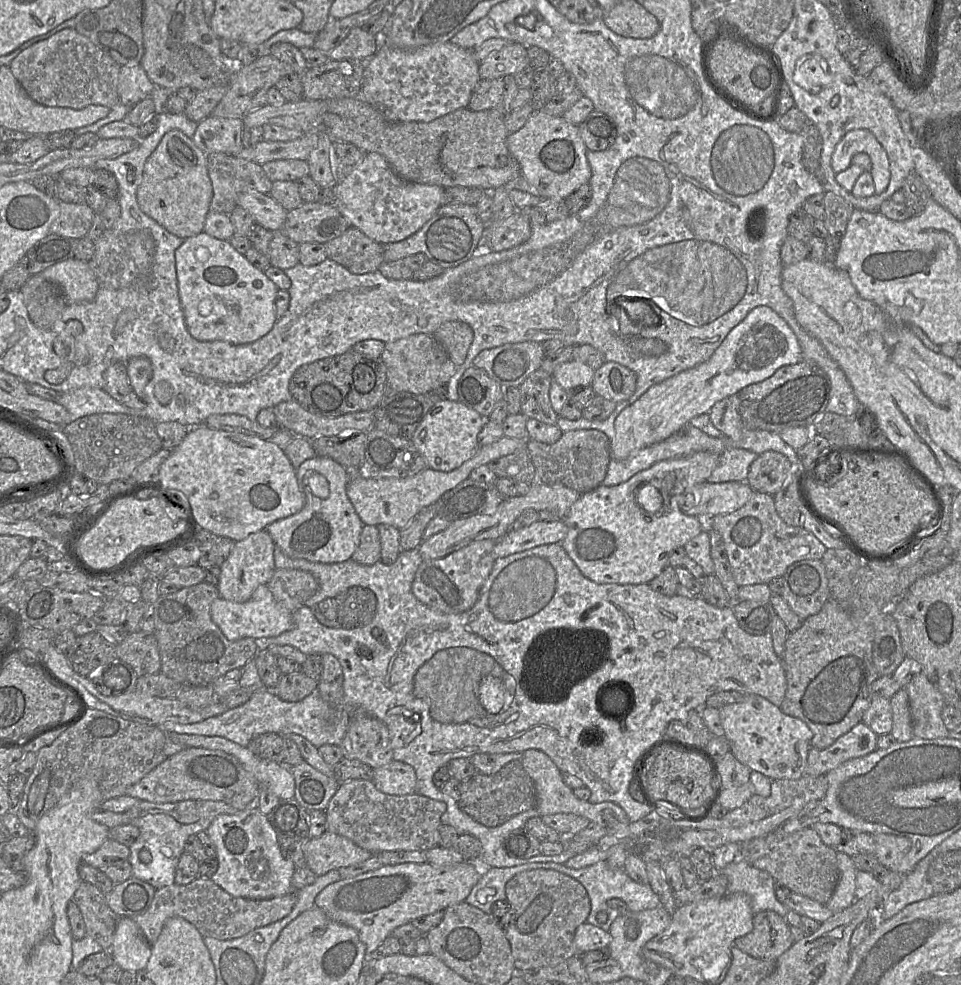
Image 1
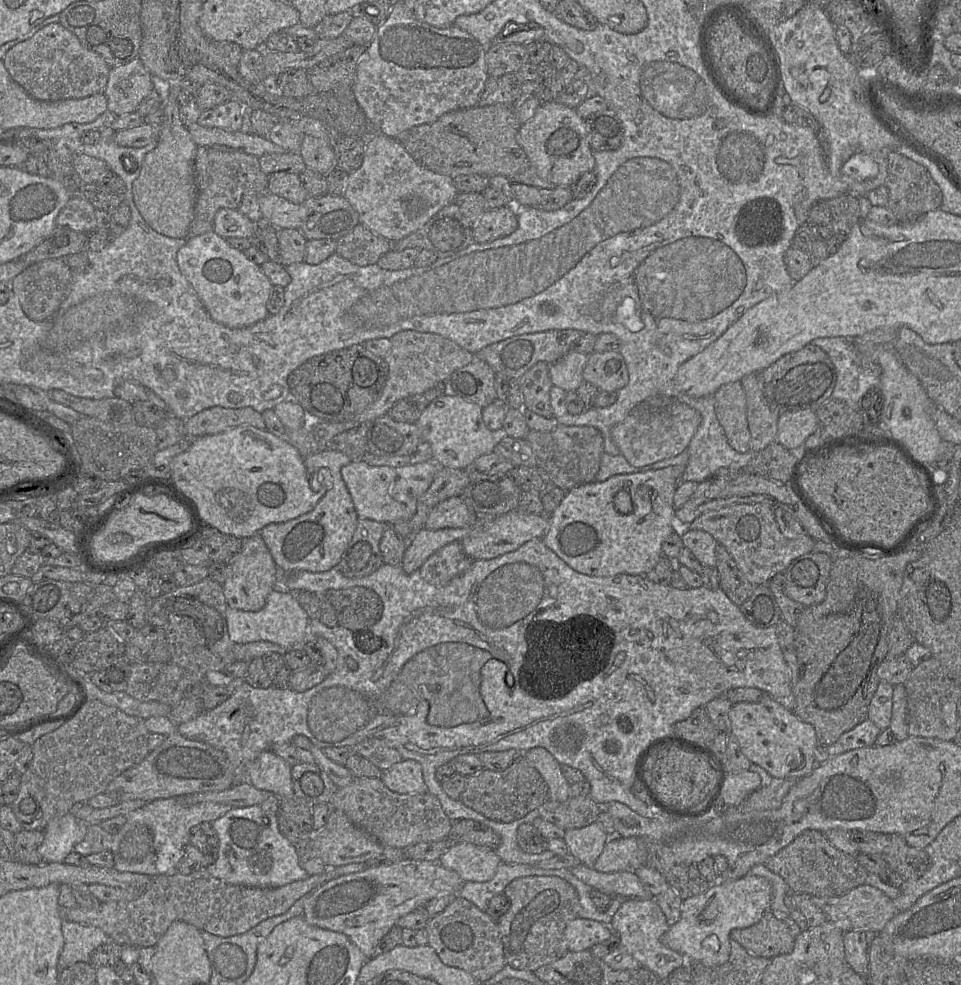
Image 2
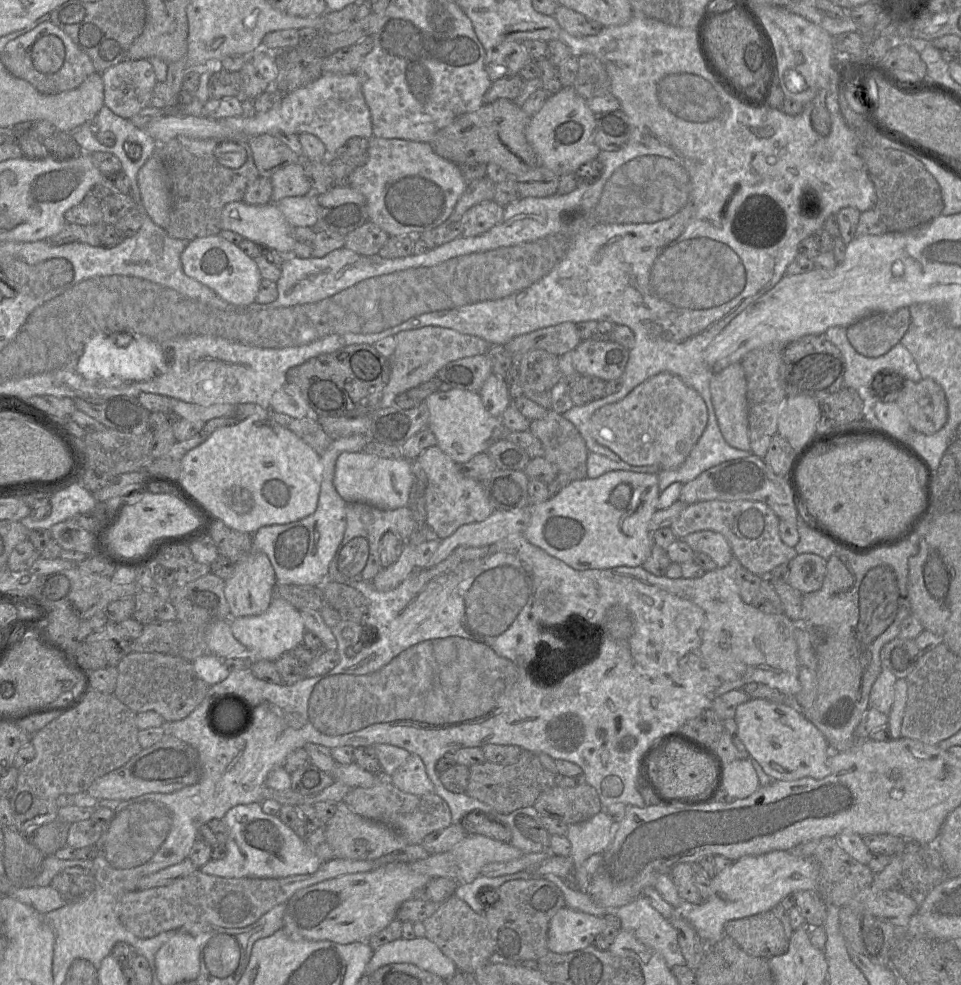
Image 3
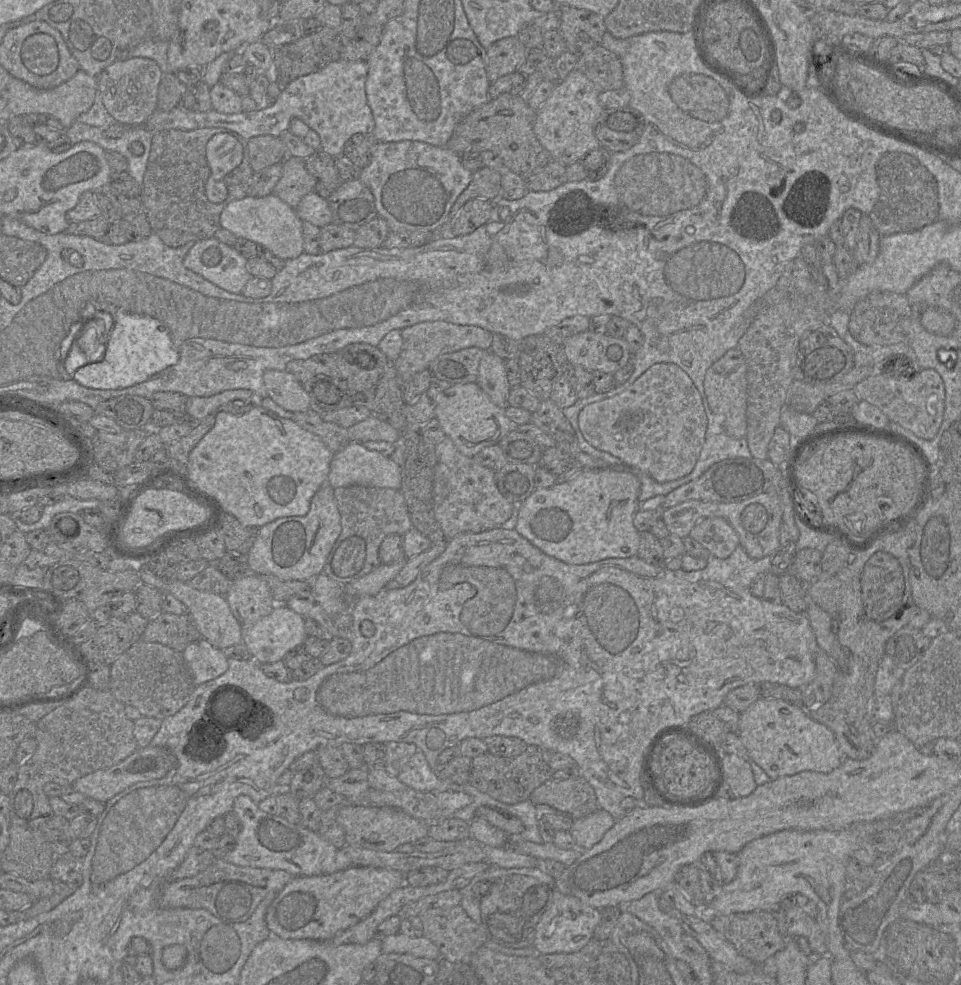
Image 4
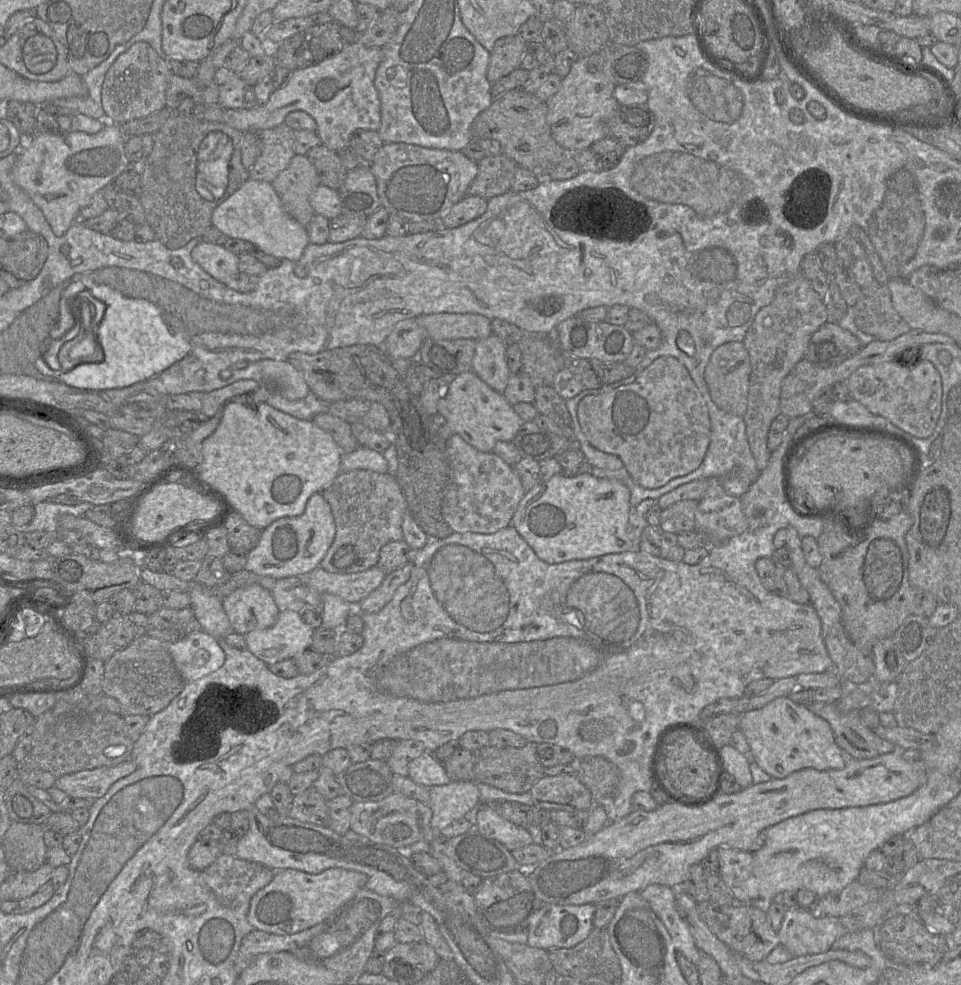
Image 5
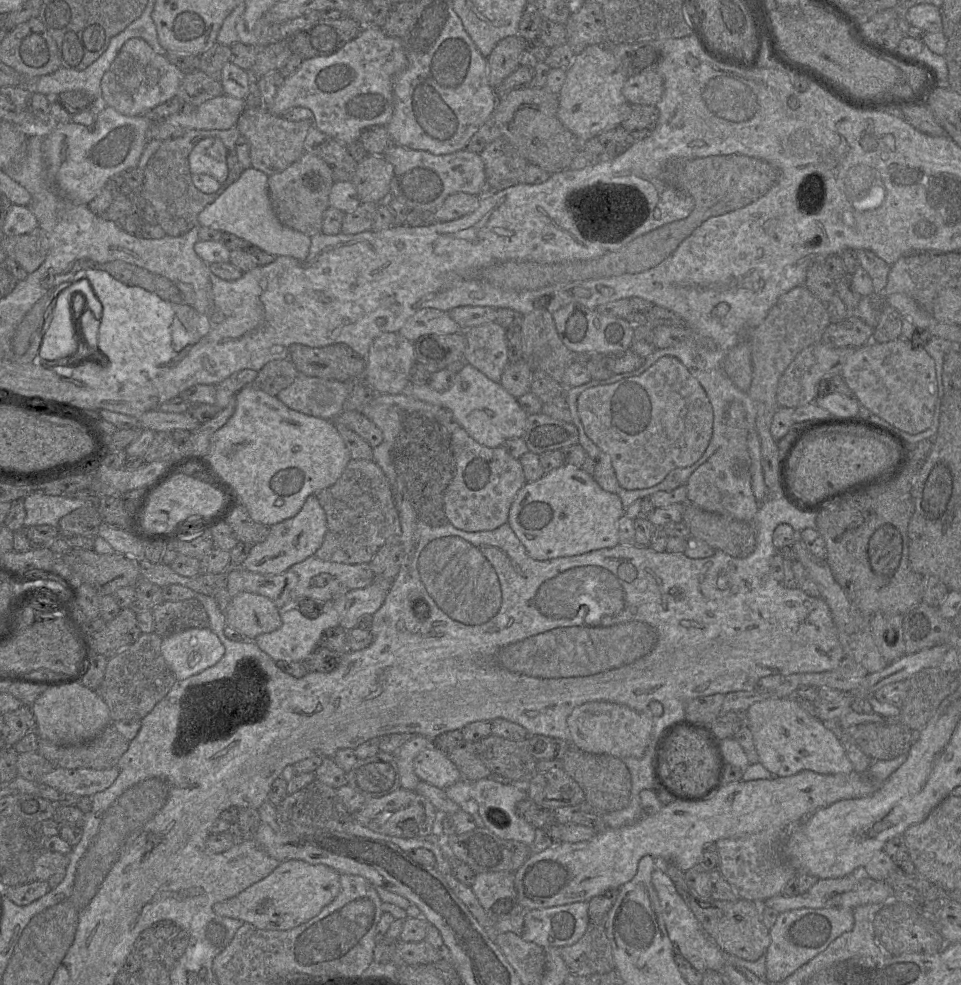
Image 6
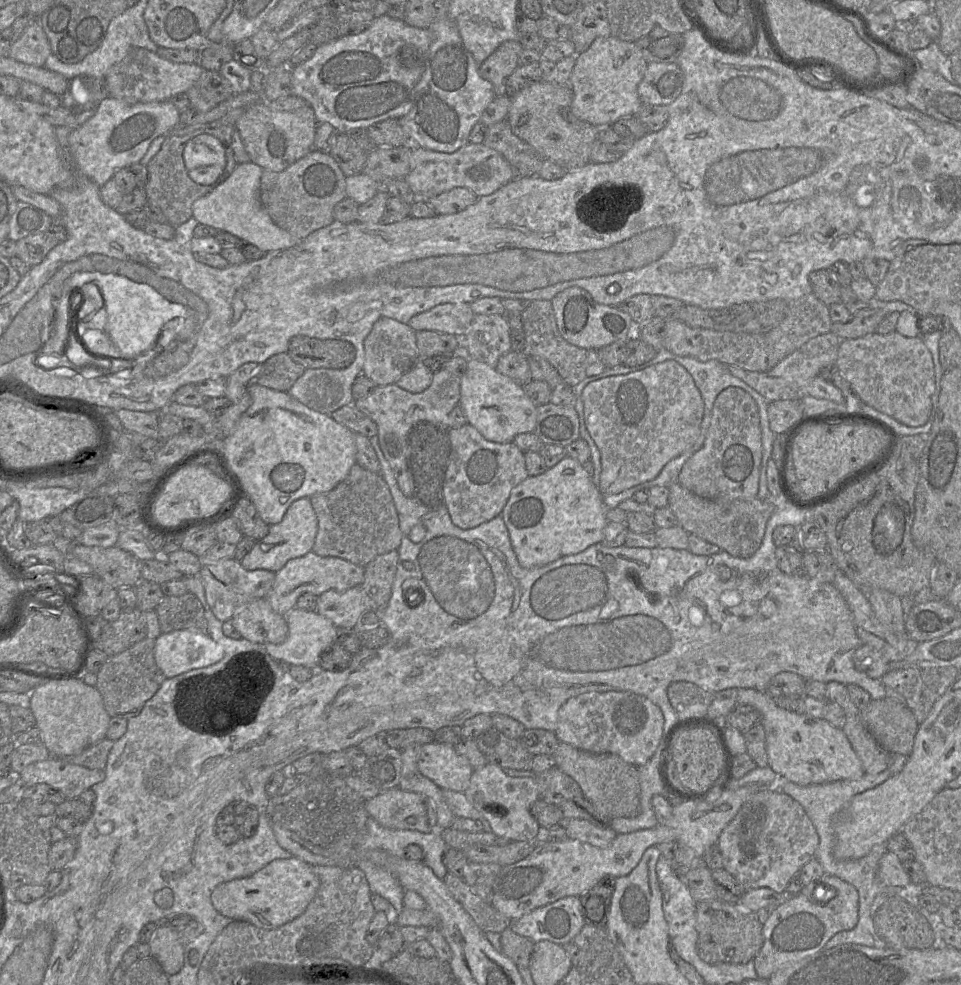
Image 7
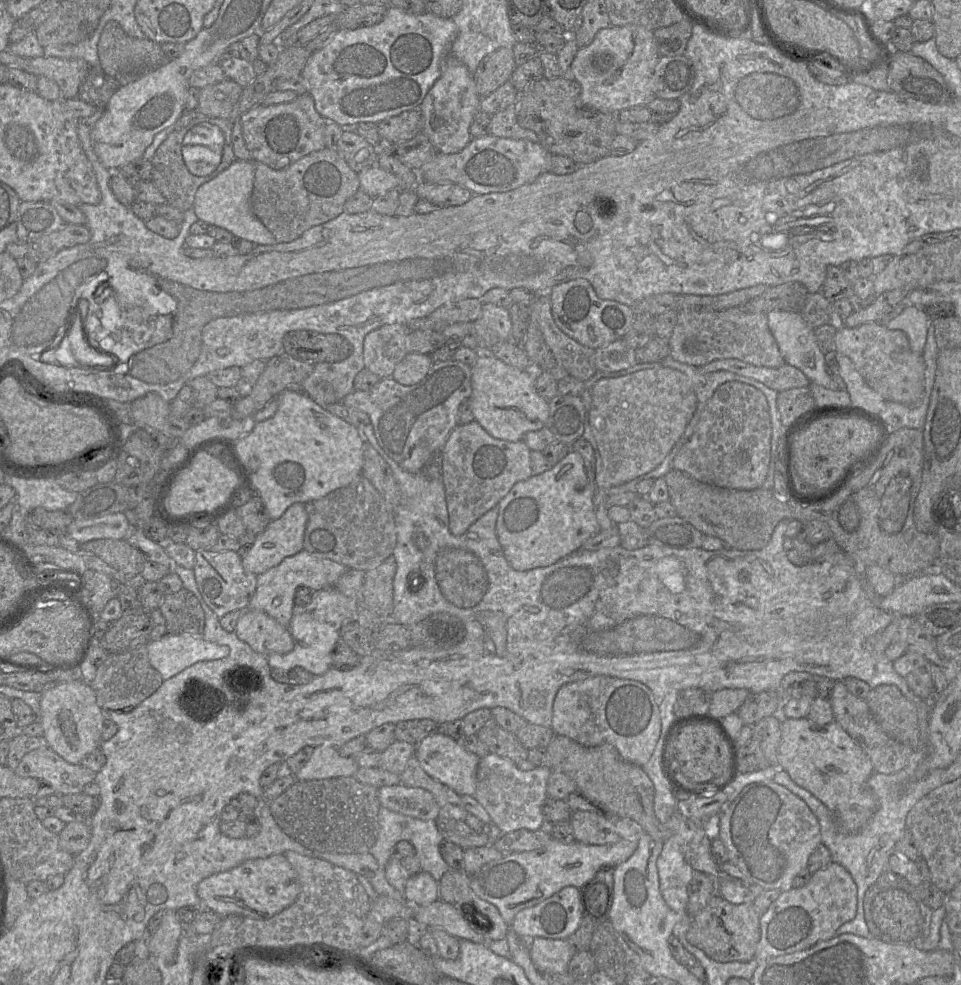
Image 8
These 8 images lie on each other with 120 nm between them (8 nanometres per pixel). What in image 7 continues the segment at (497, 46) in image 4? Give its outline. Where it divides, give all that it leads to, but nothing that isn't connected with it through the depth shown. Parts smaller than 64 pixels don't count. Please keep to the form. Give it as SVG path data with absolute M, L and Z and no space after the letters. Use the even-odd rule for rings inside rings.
M519 40L505 41L479 65L480 76L492 83L496 95L504 94L505 81L519 66L523 49Z

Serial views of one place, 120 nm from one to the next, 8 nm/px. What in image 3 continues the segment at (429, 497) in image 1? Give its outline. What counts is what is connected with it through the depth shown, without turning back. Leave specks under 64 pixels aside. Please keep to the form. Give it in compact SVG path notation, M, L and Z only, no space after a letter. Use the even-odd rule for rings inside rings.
M361 451L343 452L336 460L333 483L347 503L367 503L385 510L406 507L413 482L412 461L407 459L384 459Z

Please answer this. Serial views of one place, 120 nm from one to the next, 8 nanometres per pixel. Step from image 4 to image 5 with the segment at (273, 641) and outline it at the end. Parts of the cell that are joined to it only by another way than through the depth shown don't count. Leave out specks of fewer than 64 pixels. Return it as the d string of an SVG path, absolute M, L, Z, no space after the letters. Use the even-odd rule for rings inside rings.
M284 610L279 612L273 626L247 633L246 646L258 659L271 665L294 659L311 648L314 631L299 612Z

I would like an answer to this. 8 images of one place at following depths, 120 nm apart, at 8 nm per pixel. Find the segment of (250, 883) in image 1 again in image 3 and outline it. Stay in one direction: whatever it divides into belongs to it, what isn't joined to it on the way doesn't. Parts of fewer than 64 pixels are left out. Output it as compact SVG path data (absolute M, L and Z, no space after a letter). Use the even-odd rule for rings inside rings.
M260 803L234 806L222 820L228 827L227 855L223 859L209 860L200 868L205 874L225 878L276 879L312 874L322 865L306 840L297 836L277 815L264 813Z

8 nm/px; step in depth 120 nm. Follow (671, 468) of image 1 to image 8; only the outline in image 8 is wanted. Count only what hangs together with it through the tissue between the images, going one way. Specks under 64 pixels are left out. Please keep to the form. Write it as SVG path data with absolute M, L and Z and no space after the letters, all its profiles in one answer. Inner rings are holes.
M573 449L549 470L514 484L497 505L496 534L509 564L517 571L525 571L550 566L580 551L588 539L601 531L594 510L595 492L596 485L587 477L582 455Z

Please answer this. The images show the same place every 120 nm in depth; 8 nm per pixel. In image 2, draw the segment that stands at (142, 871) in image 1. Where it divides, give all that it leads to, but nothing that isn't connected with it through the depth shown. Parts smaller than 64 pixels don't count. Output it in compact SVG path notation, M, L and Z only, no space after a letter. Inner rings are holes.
M177 798L158 799L148 802L142 808L127 815L127 823L113 838L111 852L114 856L114 867L120 872L158 875L174 875L184 854L185 847L190 844L190 832L203 822L214 822L233 808L216 802L202 802L184 805Z

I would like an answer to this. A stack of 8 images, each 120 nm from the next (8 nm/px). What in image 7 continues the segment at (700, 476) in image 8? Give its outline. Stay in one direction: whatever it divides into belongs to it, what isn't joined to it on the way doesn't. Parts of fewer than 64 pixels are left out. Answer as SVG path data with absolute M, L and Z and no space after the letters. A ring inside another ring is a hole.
M728 387L717 396L703 446L683 465L678 482L699 497L718 502L757 498L762 459L758 407L739 387Z

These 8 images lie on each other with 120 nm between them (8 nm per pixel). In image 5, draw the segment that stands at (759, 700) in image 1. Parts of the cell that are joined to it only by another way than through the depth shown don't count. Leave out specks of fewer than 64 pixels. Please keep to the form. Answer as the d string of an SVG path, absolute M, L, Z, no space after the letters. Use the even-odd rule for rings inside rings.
M787 696L742 714L739 730L748 742L754 761L772 778L785 778L804 768L825 771L846 766L828 722L812 713L808 705L797 704Z

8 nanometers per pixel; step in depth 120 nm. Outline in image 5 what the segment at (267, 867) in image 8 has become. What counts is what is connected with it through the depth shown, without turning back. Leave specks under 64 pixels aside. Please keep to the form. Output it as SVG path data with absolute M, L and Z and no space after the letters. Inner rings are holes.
M330 868L319 874L296 869L274 871L272 881L251 899L248 922L257 930L291 935L313 927L331 916L365 887L367 875L343 868Z

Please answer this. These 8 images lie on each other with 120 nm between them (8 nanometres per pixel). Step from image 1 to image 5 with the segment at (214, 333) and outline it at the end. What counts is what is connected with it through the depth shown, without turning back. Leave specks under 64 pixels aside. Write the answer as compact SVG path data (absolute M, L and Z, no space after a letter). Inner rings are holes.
M201 241L192 250L193 260L212 277L226 284L239 271L239 256L224 246Z

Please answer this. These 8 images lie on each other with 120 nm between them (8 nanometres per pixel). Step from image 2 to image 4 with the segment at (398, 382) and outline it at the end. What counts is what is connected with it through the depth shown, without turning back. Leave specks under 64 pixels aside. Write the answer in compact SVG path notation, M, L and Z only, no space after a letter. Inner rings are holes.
M445 321L421 322L401 330L402 348L394 366L400 380L405 382L413 375L429 369L430 364L439 356L465 348L477 347L483 351L491 348L492 333L478 326L458 325Z

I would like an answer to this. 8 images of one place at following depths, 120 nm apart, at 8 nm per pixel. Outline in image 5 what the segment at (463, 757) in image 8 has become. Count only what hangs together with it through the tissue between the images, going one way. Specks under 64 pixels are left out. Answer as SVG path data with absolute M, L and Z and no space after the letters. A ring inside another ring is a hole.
M428 751L423 752L419 757L411 761L408 777L415 783L427 788L451 782L443 763Z

